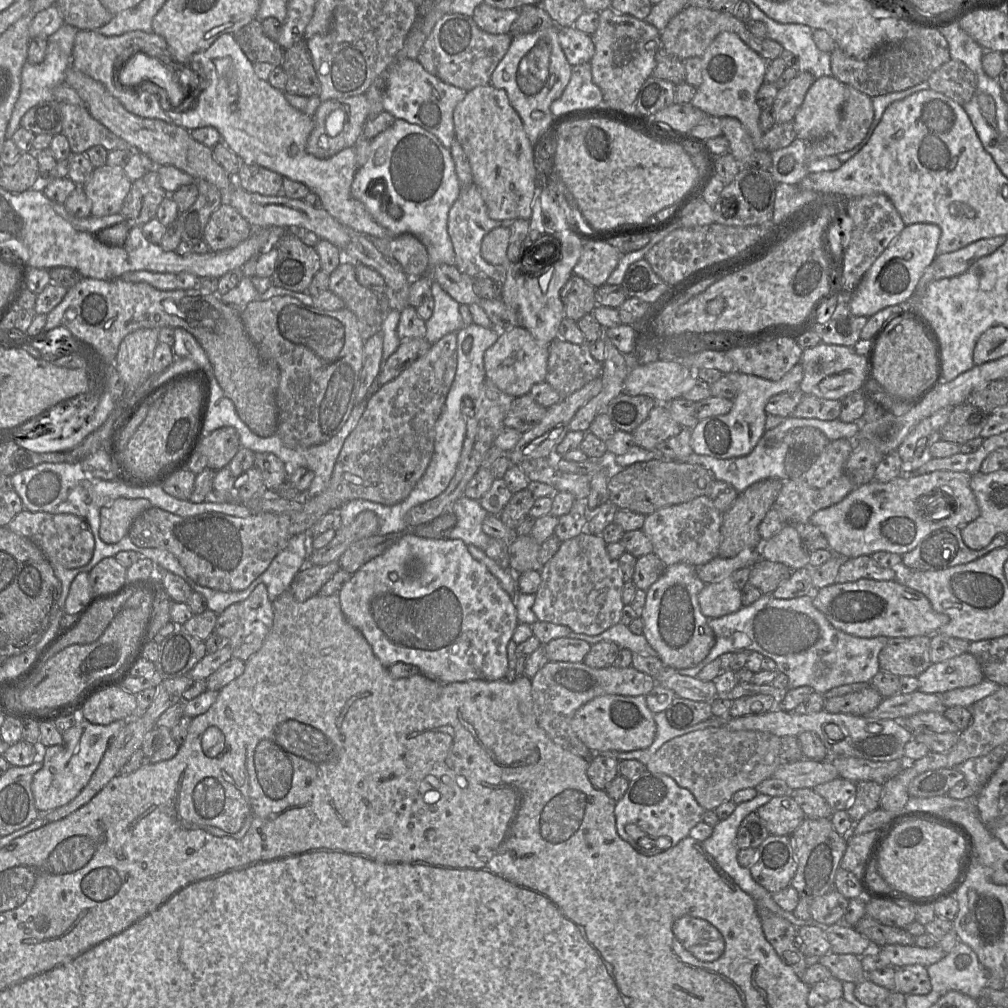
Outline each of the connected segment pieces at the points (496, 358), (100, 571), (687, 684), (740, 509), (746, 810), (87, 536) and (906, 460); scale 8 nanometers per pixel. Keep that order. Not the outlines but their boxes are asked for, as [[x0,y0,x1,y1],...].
[[484,326,548,397],[89,557,127,595],[654,668,718,703],[718,478,782,558],[702,793,830,930],[7,509,95,569],[898,406,954,473]]

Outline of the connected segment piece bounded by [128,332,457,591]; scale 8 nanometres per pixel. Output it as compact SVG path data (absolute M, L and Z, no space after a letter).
M451 332L444 335L438 341L431 344L430 348L423 355L418 357L414 362L412 362L408 367L406 367L396 378L380 386L372 395L370 395L367 399L365 411L363 412L357 426L349 434L349 436L346 438L342 446L342 449L336 460L334 471L327 488L323 492L314 497L304 496L303 507L301 509L291 510L282 513L274 513L274 512L253 513L251 516L247 518L227 515L221 512L206 512L194 516L183 517L165 511L161 508L152 506L143 513L141 513L133 521L128 532L128 536L135 545L141 548L166 549L172 554L174 554L176 558L179 560L180 564L182 565L187 575L193 581L200 584L201 586L220 591L242 591L248 588L249 585L268 568L272 560L277 556L279 552L281 552L287 546L289 540L293 536L299 533L309 532L310 528L325 514L329 512L338 512L338 509L341 506L354 499L365 499L384 505L395 505L404 501L409 496L410 492L413 490L413 488L416 486L418 481L425 473L433 456L434 440L435 440L435 424L443 410L447 394L451 388L451 385L455 377L456 369L457 369L457 332Z

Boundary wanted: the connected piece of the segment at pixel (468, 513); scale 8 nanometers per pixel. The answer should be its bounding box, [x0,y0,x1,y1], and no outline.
[446,496,491,551]

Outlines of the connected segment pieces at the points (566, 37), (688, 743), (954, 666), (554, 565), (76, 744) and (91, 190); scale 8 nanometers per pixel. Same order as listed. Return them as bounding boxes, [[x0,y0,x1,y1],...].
[[558,26,595,66],[645,727,785,810],[917,651,985,693],[533,531,624,635],[31,719,125,813],[83,166,132,217]]

